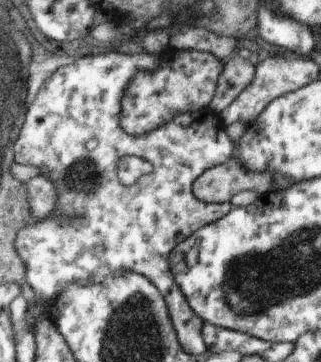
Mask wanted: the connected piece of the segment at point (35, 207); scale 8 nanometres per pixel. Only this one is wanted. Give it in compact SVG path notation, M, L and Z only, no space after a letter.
M39 175L33 176L25 185L28 191L32 216L37 218L38 221L45 219L53 211L58 202L56 183L52 182L45 175Z

